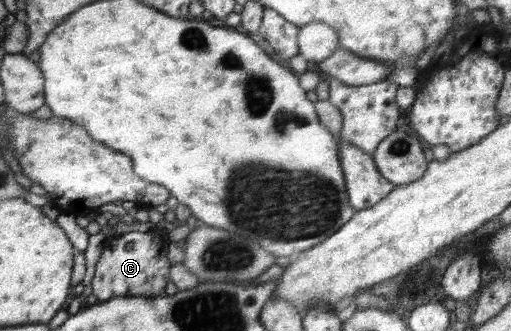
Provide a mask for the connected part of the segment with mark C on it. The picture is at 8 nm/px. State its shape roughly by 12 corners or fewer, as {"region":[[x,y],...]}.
{"region":[[168,234],[104,242],[93,279],[100,300],[165,295]]}

